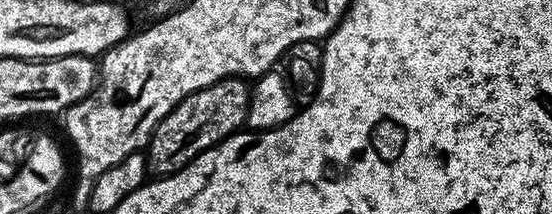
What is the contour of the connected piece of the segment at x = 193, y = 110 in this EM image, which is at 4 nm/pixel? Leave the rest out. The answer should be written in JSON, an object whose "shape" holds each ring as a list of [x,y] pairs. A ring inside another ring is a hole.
{"shape":[[[224,77],[222,81],[213,83],[196,93],[190,93],[181,103],[173,107],[165,119],[159,121],[159,125],[153,131],[151,143],[145,150],[148,170],[155,175],[166,175],[175,173],[178,169],[183,169],[191,161],[195,160],[197,155],[201,155],[206,149],[214,149],[216,145],[225,137],[232,133],[240,132],[244,128],[247,120],[247,108],[251,98],[251,85],[242,77]]]}

